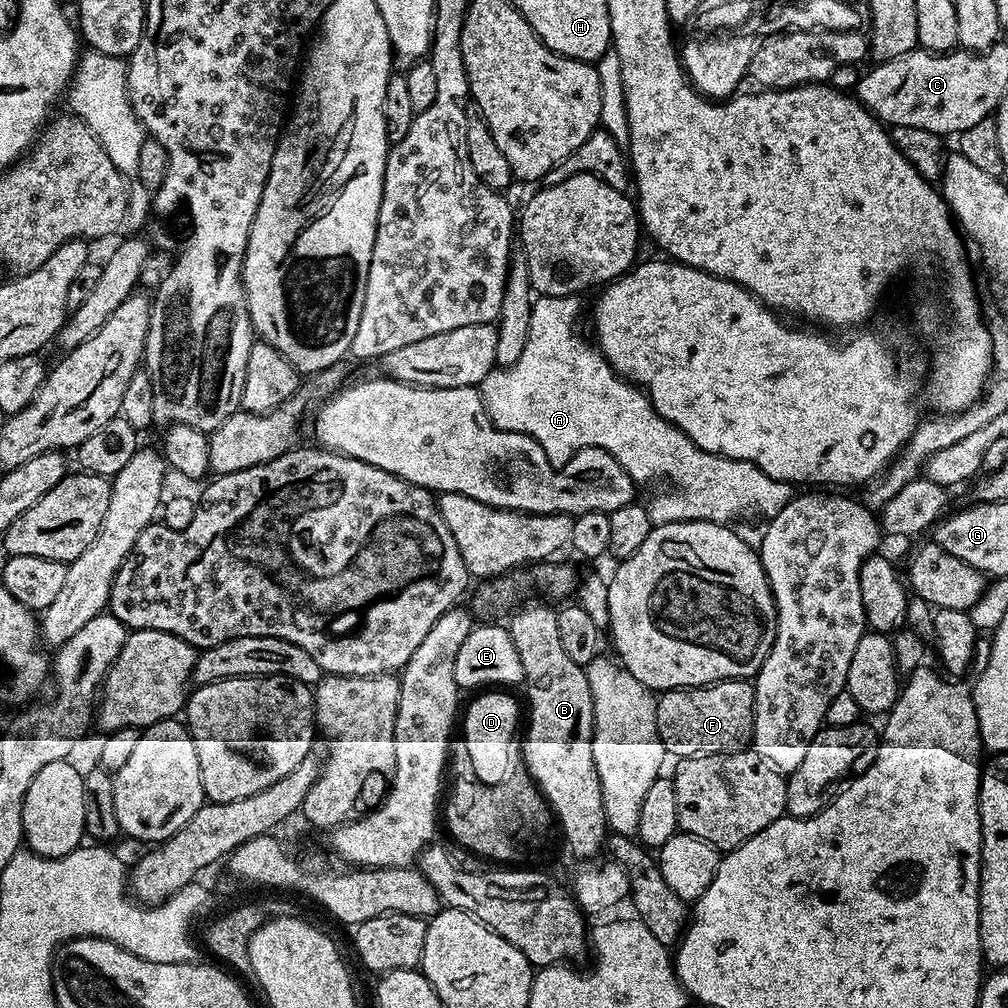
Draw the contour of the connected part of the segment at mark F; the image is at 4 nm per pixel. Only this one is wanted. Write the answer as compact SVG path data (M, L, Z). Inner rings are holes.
M751 679L747 680L718 680L714 684L704 684L701 688L673 688L665 691L656 702L656 729L660 735L660 741L664 743L665 753L676 755L676 758L690 756L709 756L719 752L743 752L752 744L752 731L754 730L754 718L756 717L756 690Z

